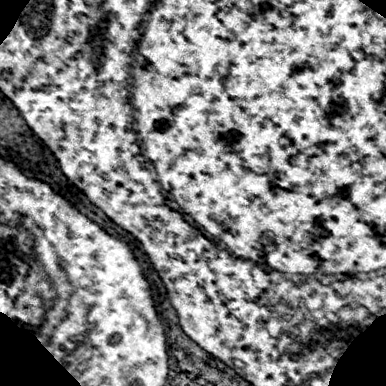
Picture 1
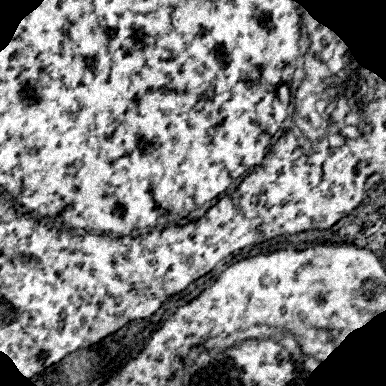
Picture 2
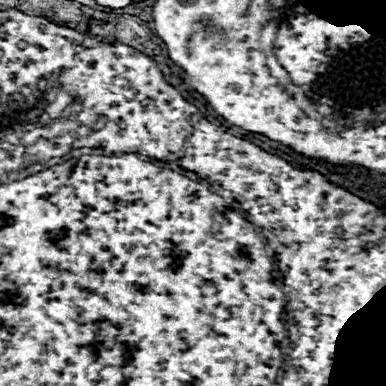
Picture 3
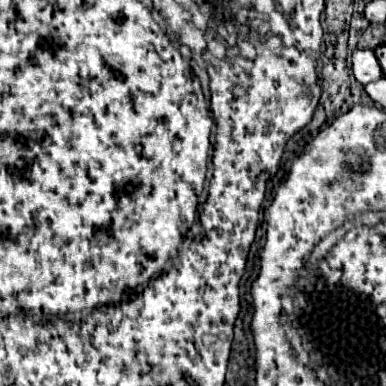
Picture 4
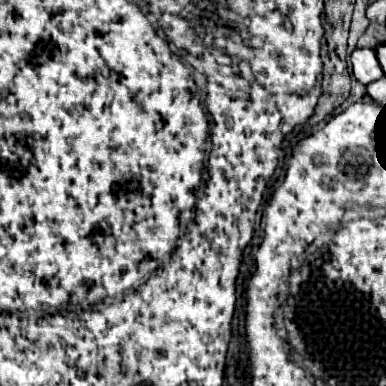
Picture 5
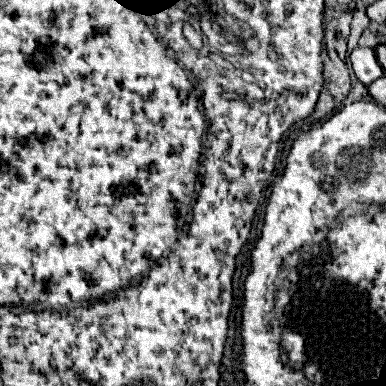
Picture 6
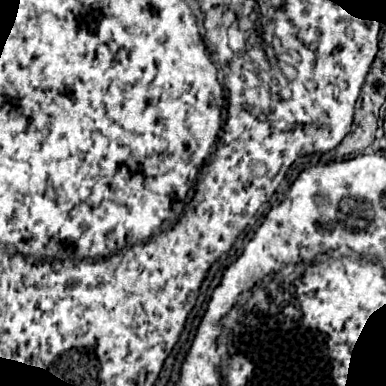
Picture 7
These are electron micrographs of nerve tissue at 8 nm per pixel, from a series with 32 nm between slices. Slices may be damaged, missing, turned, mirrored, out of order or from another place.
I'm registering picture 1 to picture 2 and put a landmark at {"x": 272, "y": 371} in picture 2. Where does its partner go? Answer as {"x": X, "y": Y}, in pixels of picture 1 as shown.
{"x": 33, "y": 305}

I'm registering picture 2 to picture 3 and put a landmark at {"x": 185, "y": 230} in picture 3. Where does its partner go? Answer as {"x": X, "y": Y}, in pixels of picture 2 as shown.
{"x": 164, "y": 168}

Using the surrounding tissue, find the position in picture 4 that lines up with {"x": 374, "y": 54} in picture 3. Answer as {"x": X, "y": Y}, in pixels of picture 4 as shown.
{"x": 373, "y": 333}

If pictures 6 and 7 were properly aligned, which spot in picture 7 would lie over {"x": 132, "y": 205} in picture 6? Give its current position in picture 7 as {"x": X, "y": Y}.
{"x": 131, "y": 186}

